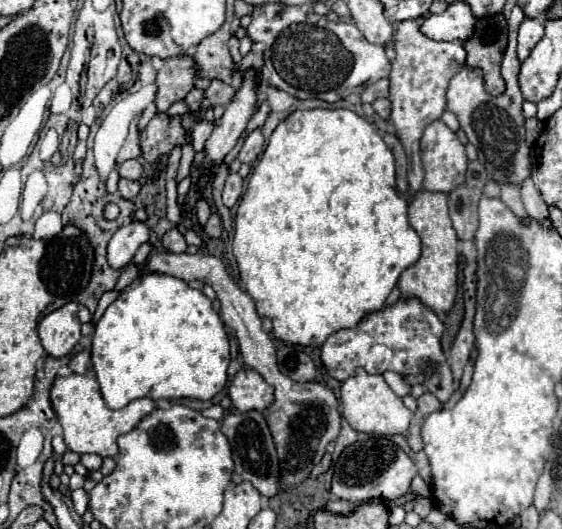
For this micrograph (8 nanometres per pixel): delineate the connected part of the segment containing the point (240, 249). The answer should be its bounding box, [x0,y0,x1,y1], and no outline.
[232,109,420,345]

